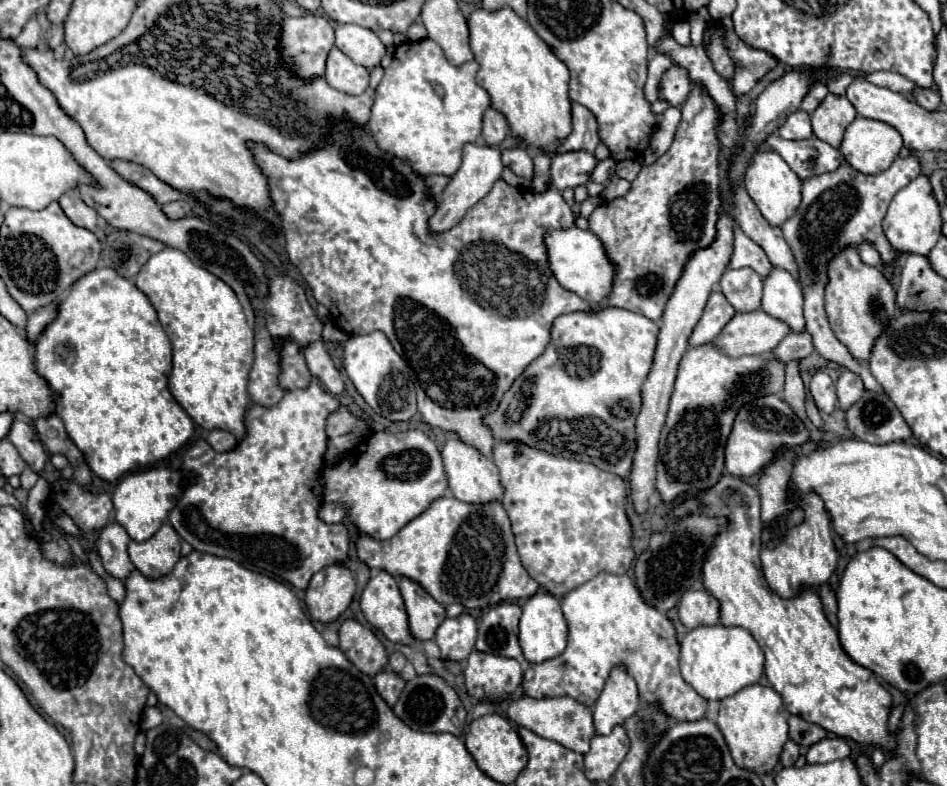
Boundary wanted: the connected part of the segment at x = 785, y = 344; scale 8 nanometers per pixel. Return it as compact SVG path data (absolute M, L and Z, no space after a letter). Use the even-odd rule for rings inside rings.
M808 331L802 333L790 333L784 337L784 341L778 345L778 349L774 351L774 355L780 361L794 361L794 359L804 359L814 351L812 345L812 335L808 335Z

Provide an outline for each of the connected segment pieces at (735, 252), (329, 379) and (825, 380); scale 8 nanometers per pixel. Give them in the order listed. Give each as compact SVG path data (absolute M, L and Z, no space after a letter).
M734 227L734 245L732 245L732 255L730 255L728 267L730 269L750 267L760 277L766 277L772 269L772 263L768 261L764 249L758 243L754 243L748 235L744 235L740 231L740 227Z
M314 341L314 343L306 345L304 347L304 359L306 359L310 373L316 375L326 385L326 389L330 393L344 395L344 381L342 381L338 369L334 367L330 353L326 351L322 341Z
M824 371L814 373L810 381L810 393L820 411L832 413L836 409L836 387L834 387L834 381Z

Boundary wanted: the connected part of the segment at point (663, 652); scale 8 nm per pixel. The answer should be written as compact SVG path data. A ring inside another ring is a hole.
M602 571L588 583L566 593L562 597L562 611L568 623L566 651L544 663L532 663L524 671L524 695L534 699L568 695L580 703L594 705L610 669L624 663L638 683L640 697L648 703L660 701L660 709L680 721L696 721L704 717L706 701L680 675L680 645L672 623L640 597L628 575Z

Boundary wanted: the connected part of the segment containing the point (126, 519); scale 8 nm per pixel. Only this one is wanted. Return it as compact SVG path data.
M156 467L144 473L132 473L126 475L112 493L114 503L114 521L126 529L132 541L142 543L144 539L150 539L166 521L170 509L176 505L176 501L182 497L180 485L182 485L182 471L170 469L170 467Z

